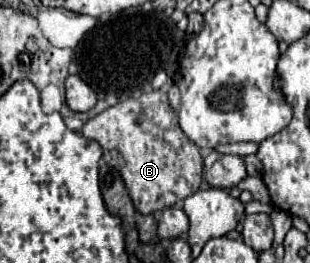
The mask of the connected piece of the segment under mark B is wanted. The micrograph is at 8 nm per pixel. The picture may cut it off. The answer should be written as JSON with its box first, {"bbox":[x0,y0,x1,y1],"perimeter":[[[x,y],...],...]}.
{"bbox":[82,89,202,215],"perimeter":[[[164,89],[152,91],[150,95],[142,93],[140,99],[130,97],[108,107],[84,123],[82,135],[100,143],[104,161],[122,175],[132,203],[142,215],[184,201],[202,183],[202,157],[198,147],[182,131],[178,133],[178,115],[170,107]]]}

